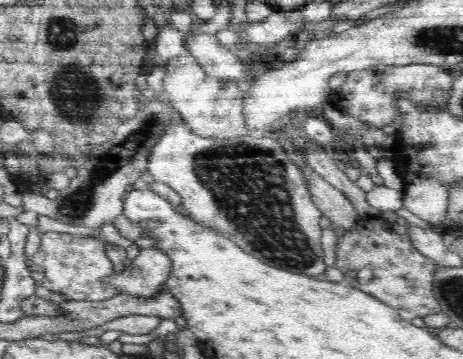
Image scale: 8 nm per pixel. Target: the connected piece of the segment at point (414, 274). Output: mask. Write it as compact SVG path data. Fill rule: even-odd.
M382 219L361 221L357 229L345 232L337 238L335 246L335 265L344 275L343 284L359 289L393 308L401 319L412 320L440 311L440 305L434 297L433 273L437 269L432 259L417 251L407 235L392 231L390 225ZM371 268L373 278L368 283L359 281L359 273Z

